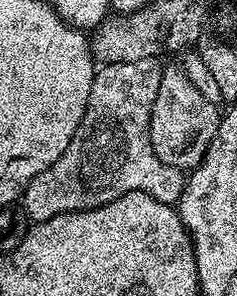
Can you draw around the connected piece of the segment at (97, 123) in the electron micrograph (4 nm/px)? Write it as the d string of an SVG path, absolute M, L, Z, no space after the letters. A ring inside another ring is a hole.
M158 58L108 63L92 74L89 101L84 106L81 125L75 127L73 141L65 145L65 153L61 153L61 157L57 157L53 165L37 173L21 192L21 210L32 224L44 223L65 213L97 209L101 205L109 205L109 201L125 193L134 191L145 193L162 203L178 204L185 182L184 172L159 161L155 156L156 144L149 137L151 110L162 76L163 67Z

